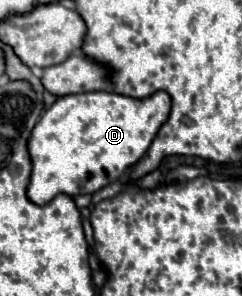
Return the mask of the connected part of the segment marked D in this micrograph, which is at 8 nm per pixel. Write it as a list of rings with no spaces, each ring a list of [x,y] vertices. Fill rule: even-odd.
[[[82,92],[58,98],[38,120],[28,142],[32,158],[28,198],[34,204],[46,204],[56,194],[94,194],[118,182],[148,152],[170,114],[170,104],[166,92],[142,100],[116,92]]]

